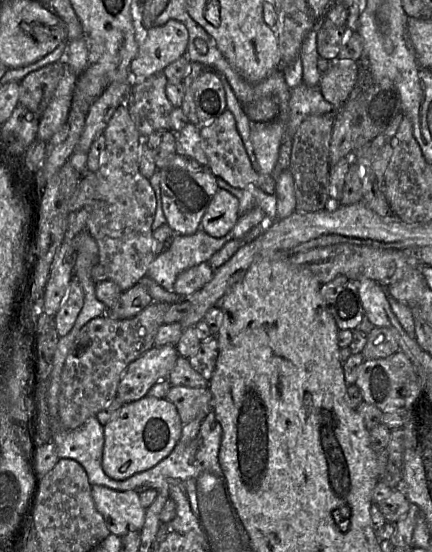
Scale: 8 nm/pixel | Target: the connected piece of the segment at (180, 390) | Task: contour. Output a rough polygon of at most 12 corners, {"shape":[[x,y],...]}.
{"shape":[[171,386],[183,426],[211,411],[208,388]]}

